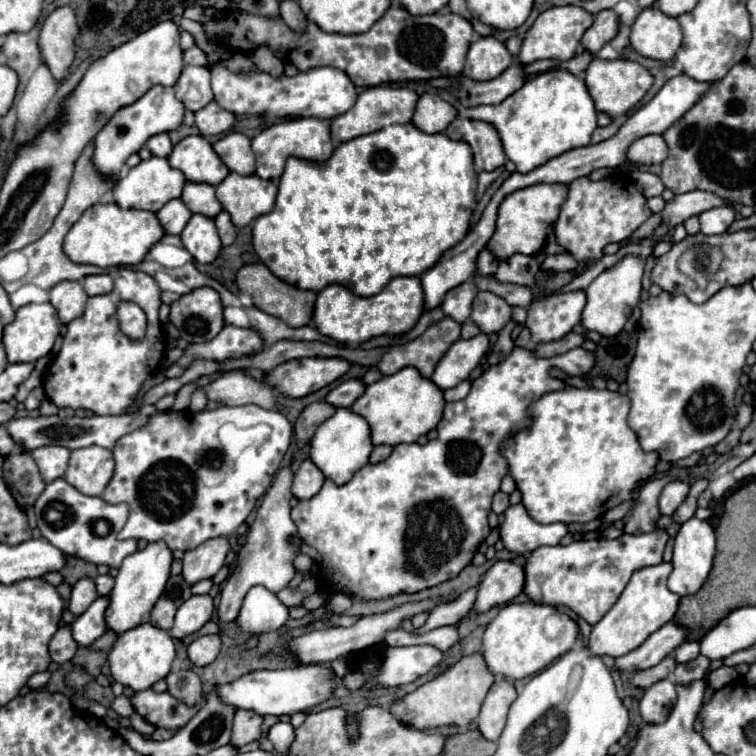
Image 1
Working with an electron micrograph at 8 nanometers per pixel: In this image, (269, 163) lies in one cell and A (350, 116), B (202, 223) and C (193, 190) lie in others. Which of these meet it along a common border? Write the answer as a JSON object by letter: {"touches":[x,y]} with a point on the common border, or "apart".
{"A":{"touches":[330,133]},"B":"apart","C":"apart"}

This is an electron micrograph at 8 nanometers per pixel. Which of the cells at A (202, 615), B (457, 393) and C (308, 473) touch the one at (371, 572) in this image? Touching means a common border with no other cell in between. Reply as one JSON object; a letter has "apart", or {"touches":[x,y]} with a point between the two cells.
{"A":"apart","B":{"touches":[463,397]},"C":{"touches":[315,493]}}

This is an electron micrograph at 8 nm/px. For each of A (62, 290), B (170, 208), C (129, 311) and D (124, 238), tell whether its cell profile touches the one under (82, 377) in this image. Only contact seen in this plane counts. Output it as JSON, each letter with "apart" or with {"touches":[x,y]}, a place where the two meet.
{"A":{"touches":[82,312]},"B":"apart","C":{"touches":[119,323]},"D":{"touches":[123,266]}}

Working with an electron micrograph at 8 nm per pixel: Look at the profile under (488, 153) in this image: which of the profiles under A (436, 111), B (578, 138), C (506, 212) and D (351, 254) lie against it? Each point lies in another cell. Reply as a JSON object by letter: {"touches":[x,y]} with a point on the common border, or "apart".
{"A":{"touches":[450,123]},"B":{"touches":[492,125]},"C":"apart","D":{"touches":[470,148]}}

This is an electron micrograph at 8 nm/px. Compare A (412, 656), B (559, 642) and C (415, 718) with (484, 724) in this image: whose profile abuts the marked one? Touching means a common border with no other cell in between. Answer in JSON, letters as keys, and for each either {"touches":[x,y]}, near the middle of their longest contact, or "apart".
{"A":"apart","B":{"touches":[506,678]},"C":{"touches":[483,699]}}

